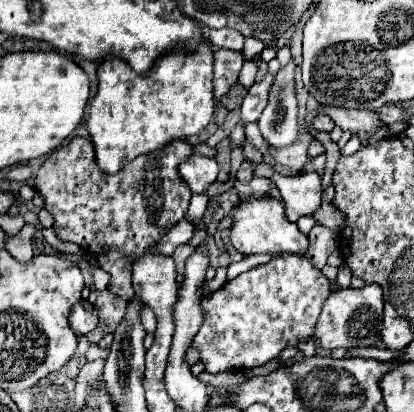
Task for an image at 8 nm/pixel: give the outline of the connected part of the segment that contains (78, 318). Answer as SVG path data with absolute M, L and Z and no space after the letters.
M77 302L77 304L73 306L71 316L69 316L69 324L71 324L73 332L77 332L77 336L81 336L81 334L87 334L87 332L95 330L95 328L97 328L97 322L99 322L97 312L87 314L81 302Z

